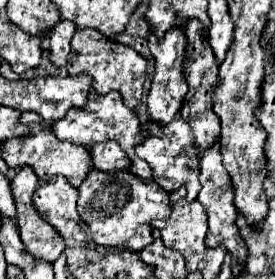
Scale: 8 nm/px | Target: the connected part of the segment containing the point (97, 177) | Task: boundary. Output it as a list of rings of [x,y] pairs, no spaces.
[[[92,170],[78,190],[80,218],[90,226],[94,242],[102,246],[140,252],[144,246],[152,244],[158,238],[158,232],[152,230],[150,222],[156,218],[168,218],[168,214],[172,212],[168,192],[152,180],[134,176],[130,170]]]

